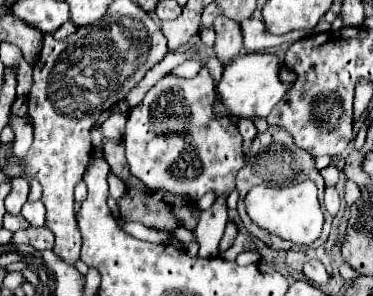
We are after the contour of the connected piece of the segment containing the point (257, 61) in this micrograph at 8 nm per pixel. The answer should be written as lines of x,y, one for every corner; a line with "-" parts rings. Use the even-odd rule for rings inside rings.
247,53
235,57
231,63
227,63
223,77
219,79
215,91
215,115
217,117
235,117
235,119
265,119
271,109
281,101
281,97
287,93
289,85
279,81
279,61
275,55
269,53

